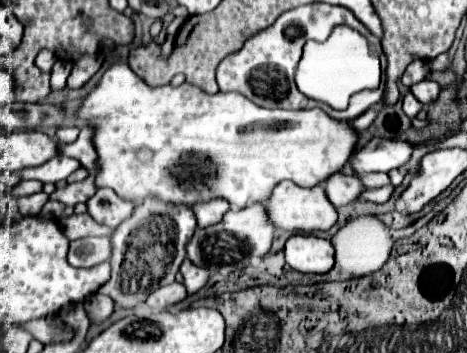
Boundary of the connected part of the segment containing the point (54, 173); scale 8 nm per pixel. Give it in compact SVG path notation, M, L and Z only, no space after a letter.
M54 156L52 160L44 162L42 166L34 166L34 168L24 168L20 172L20 176L24 180L40 180L42 184L46 182L60 182L60 180L66 180L72 172L76 172L80 168L78 160L74 158L66 158L66 156Z

